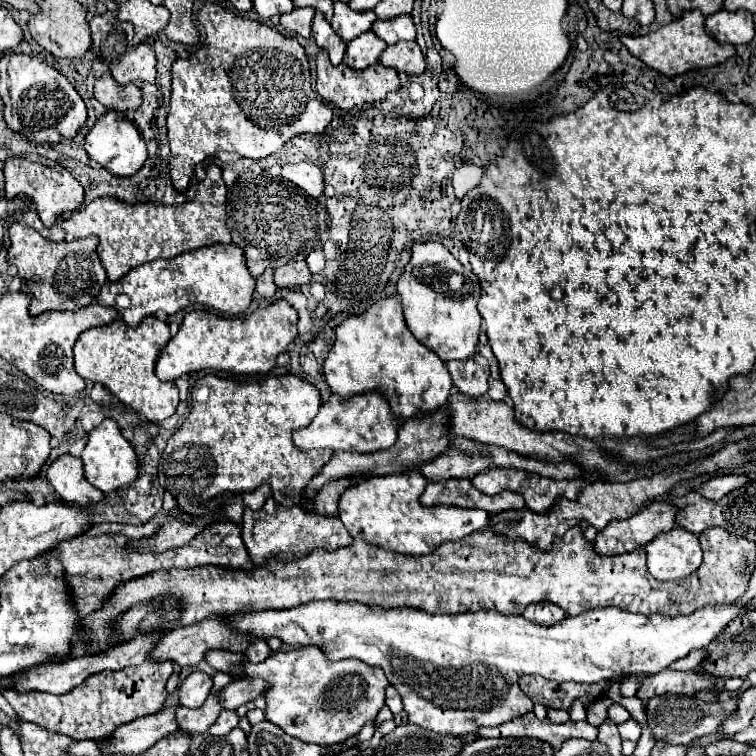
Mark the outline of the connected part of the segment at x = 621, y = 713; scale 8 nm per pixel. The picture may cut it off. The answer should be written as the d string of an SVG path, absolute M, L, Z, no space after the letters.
M611 704L609 706L609 720L613 720L615 724L621 724L629 718L629 712L621 706L621 704Z

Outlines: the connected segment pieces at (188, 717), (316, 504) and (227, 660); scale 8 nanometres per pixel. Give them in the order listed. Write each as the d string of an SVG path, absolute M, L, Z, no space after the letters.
M219 692L209 694L209 698L205 700L205 704L199 706L199 708L179 706L179 708L177 708L179 730L189 732L189 734L207 732L207 728L211 728L211 724L217 720L217 716L221 714L221 710L223 710L223 708L219 708Z
M337 480L337 482L329 482L323 486L323 490L315 496L313 504L309 502L301 502L303 508L307 510L315 510L315 512L321 512L325 516L331 516L331 514L337 514L337 504L339 504L339 496L343 494L343 490L349 488L349 482L347 480Z
M213 650L207 654L205 662L209 662L219 672L231 672L233 676L241 676L243 674L243 662L247 662L247 658L245 658L245 654Z

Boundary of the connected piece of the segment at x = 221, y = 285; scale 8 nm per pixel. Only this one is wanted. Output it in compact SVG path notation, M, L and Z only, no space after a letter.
M211 244L179 254L171 260L153 260L129 270L123 278L119 278L119 282L103 284L97 302L116 308L121 318L135 328L145 316L151 316L159 310L165 314L175 314L189 304L201 304L227 314L239 314L251 304L253 290L255 278L247 270L243 250L237 244Z

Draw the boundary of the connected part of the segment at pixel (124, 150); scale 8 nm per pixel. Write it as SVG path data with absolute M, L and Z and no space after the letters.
M107 112L103 114L95 126L87 132L83 148L87 150L89 158L107 168L115 176L133 176L147 158L147 148L143 144L143 138L139 136L139 130L135 124L131 124L129 116L125 112Z

